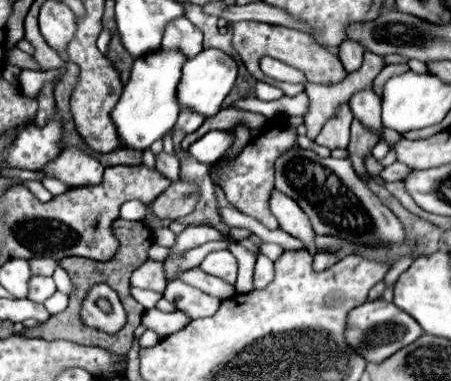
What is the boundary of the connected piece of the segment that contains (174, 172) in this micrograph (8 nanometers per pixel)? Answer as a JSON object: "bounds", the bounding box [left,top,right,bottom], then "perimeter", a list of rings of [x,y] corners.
{"bounds":[155,151,180,182],"perimeter":[[[162,151],[156,157],[155,168],[167,177],[171,182],[179,179],[180,163],[175,155],[167,154]]]}

